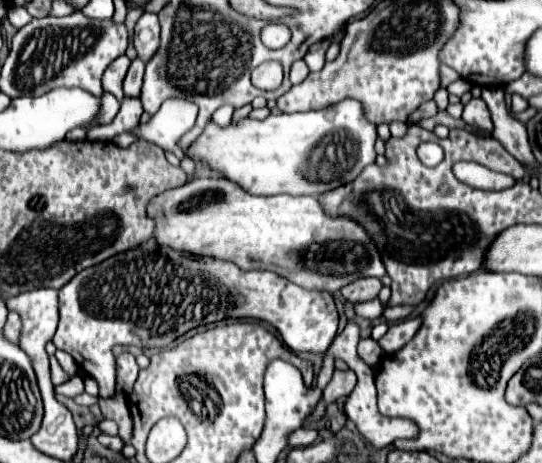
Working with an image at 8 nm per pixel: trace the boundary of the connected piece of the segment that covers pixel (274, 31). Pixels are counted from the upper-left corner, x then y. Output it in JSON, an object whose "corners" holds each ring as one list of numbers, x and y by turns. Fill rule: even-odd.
{"corners":[[267,24,261,30,261,42,267,48,281,48,289,42,289,38,291,38,291,32,285,24]]}

